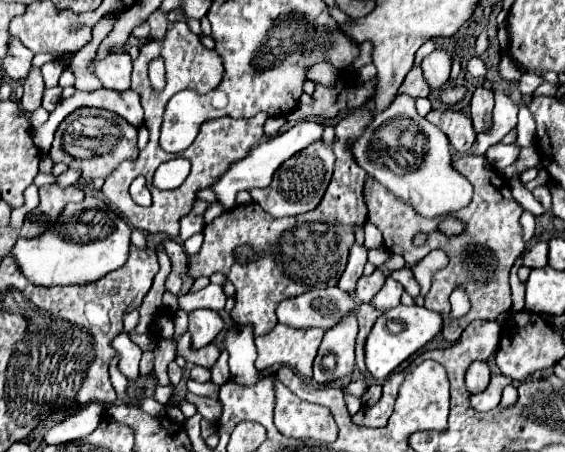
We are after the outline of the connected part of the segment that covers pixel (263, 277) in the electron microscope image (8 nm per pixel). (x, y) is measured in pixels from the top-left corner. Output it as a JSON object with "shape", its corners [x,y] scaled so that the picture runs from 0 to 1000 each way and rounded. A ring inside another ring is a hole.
{"shape":[[[648,232],[627,241],[616,259],[609,259],[595,277],[595,308],[591,308],[591,343],[595,343],[595,369],[588,400],[559,462],[538,476],[524,480],[499,480],[485,485],[478,471],[471,471],[457,449],[439,454],[418,454],[407,467],[396,467],[389,480],[382,480],[372,498],[361,502],[361,538],[350,564],[340,564],[333,577],[333,608],[340,617],[350,617],[354,608],[379,608],[393,604],[400,617],[407,617],[418,635],[418,679],[411,684],[411,706],[418,715],[450,715],[450,741],[471,741],[485,728],[485,697],[488,675],[503,662],[527,657],[549,639],[577,639],[598,631],[602,608],[609,604],[616,555],[627,542],[627,511],[630,502],[644,502],[651,489],[651,462],[641,436],[641,414],[648,396],[648,378],[627,356],[627,343],[619,338],[619,321],[641,303],[641,285],[655,277],[662,259],[662,246]]]}

